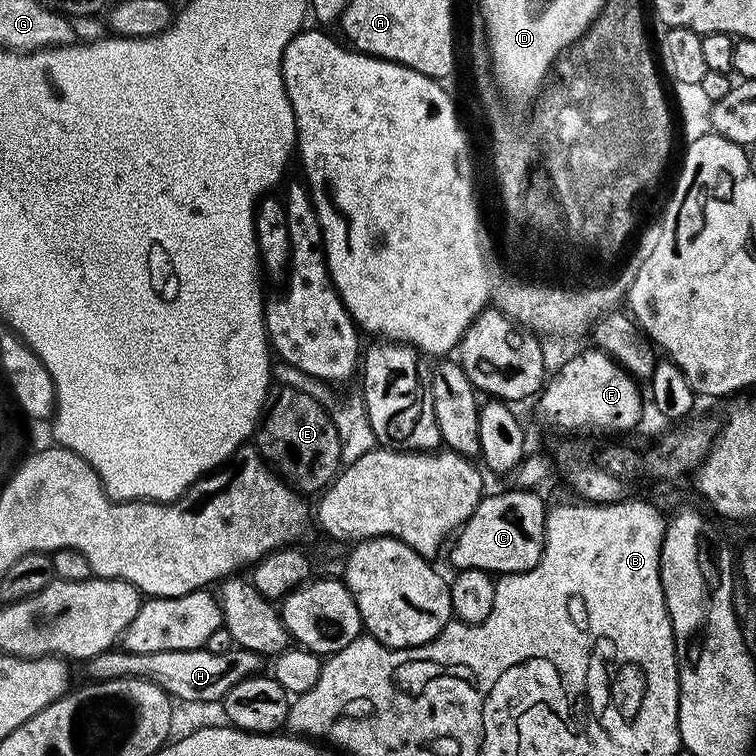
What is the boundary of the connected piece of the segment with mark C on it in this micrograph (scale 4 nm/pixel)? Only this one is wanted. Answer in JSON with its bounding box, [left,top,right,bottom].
[447,486,548,576]

